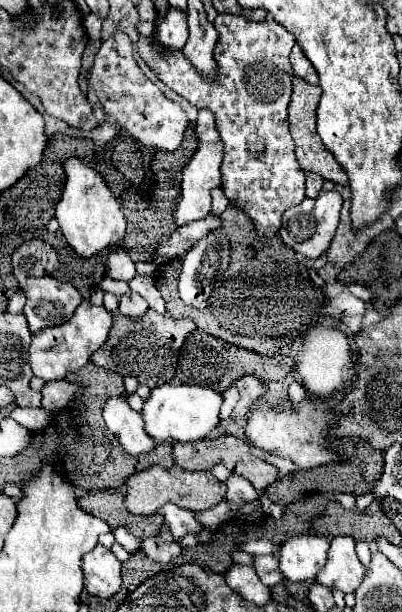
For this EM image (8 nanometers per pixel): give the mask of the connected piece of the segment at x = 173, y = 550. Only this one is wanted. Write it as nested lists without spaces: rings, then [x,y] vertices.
[[[165,523],[161,529],[161,539],[155,539],[155,537],[145,539],[145,541],[141,541],[141,549],[145,551],[145,555],[149,559],[153,559],[157,563],[169,563],[173,557],[177,557],[181,553],[183,547],[171,539],[169,527]]]

